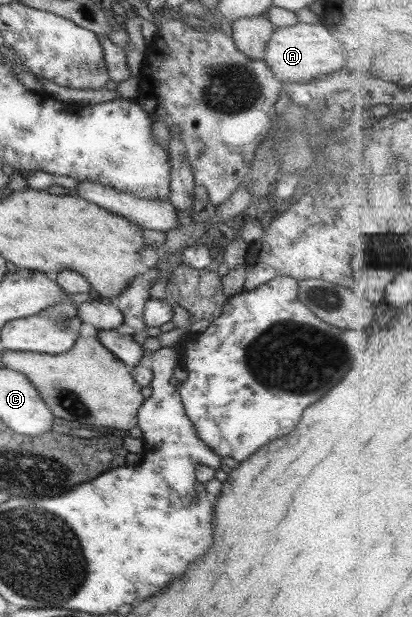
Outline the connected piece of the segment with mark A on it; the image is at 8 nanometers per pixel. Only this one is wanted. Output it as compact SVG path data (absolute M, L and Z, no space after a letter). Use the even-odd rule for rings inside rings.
M297 22L289 27L275 27L266 43L264 62L282 84L308 82L322 74L344 69L344 46L340 46L322 22Z

